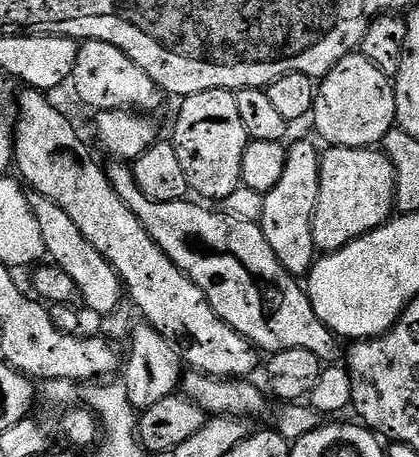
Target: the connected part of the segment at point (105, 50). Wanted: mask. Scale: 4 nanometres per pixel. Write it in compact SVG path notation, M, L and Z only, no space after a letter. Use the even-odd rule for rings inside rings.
M86 41L80 45L78 59L74 59L71 88L76 88L80 101L92 111L101 109L130 109L145 115L151 114L166 100L165 94L156 86L154 79L134 63L121 49L110 43Z

